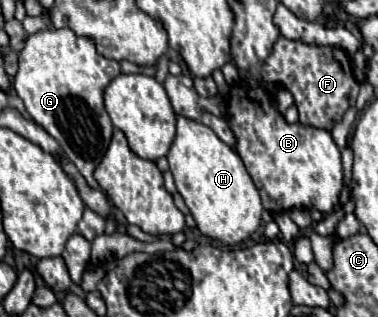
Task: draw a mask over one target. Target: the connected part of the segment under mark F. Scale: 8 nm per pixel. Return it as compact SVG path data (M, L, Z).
M280 37L274 51L262 65L262 79L268 83L282 83L292 95L300 111L300 123L330 129L342 119L346 109L358 95L358 81L352 71L352 61L342 49L302 45Z

